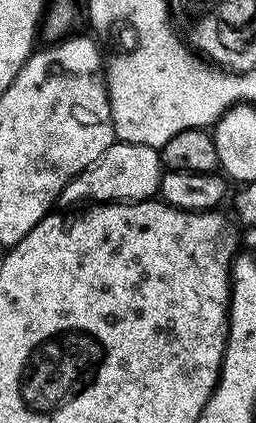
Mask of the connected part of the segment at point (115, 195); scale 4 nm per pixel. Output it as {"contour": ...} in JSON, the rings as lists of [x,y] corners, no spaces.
{"contour":[[[115,140],[96,164],[73,177],[64,186],[60,201],[66,207],[78,207],[83,203],[149,201],[159,196],[163,172],[162,154],[159,150],[140,143]]]}

